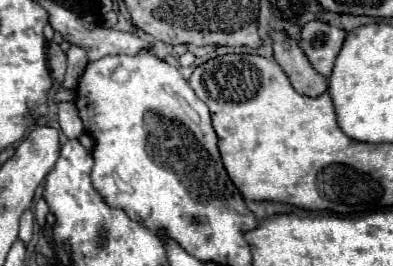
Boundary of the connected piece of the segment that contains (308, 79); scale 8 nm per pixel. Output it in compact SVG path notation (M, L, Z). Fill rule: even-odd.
M274 33L272 37L274 37L276 63L284 69L292 87L300 95L308 95L308 97L320 97L322 93L326 93L328 79L318 75L312 69L310 61L306 59L304 51L300 49L300 45L282 33Z

